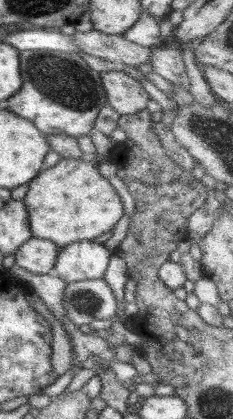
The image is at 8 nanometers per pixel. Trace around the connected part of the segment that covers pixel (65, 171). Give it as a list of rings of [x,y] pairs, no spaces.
[[[62,158],[54,167],[42,170],[33,177],[27,186],[29,190],[22,200],[28,212],[32,235],[53,241],[59,247],[75,241],[93,240],[96,236],[109,233],[124,215],[120,196],[110,182],[99,173],[98,167],[89,161],[89,158]]]

